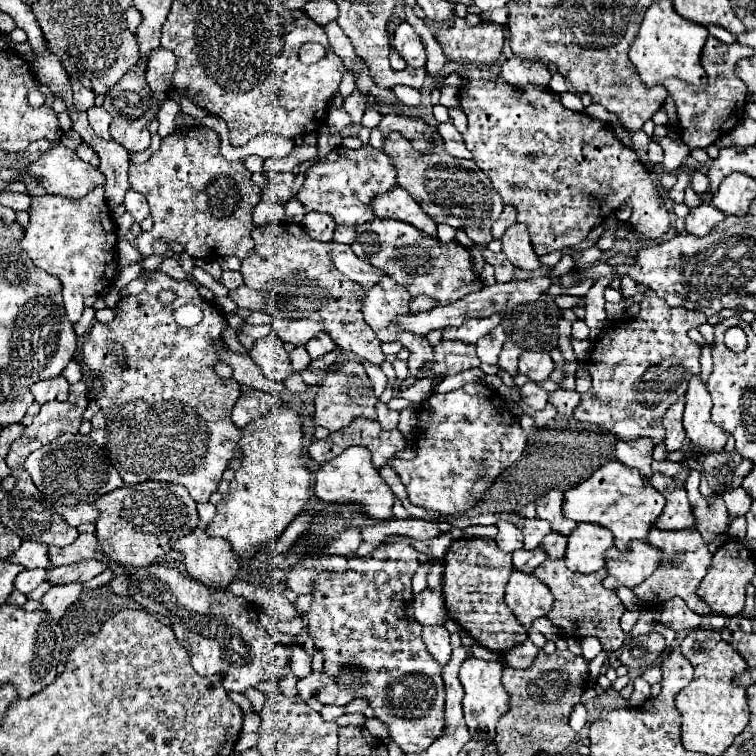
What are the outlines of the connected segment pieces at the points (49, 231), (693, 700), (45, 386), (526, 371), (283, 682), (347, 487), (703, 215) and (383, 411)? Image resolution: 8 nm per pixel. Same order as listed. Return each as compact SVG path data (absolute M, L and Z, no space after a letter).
M103 185L81 199L65 199L63 195L33 197L29 209L31 223L21 239L21 247L29 253L31 261L61 281L63 307L73 325L81 319L85 297L103 293L117 275L117 263L111 251L115 233L103 227L103 207L107 207Z
M695 631L685 635L681 649L695 669L691 683L675 697L675 705L681 713L683 747L689 751L721 755L749 723L745 687L737 683L737 675L747 669L747 661L727 641L705 637L705 633L695 635Z
M63 375L53 377L53 379L45 379L45 381L37 381L31 387L31 393L35 397L37 403L45 403L45 401L65 401L69 395L69 383Z
M525 351L519 357L519 373L531 381L545 381L553 373L555 363L547 351Z
M289 673L287 677L279 679L279 687L281 687L283 695L287 695L287 697L295 697L297 695L297 687L295 685L297 685L297 677L293 673Z
M353 445L341 455L329 459L327 463L321 465L321 469L315 473L315 495L321 501L327 503L355 503L361 507L363 513L375 519L389 519L393 517L391 507L393 507L393 491L391 487L383 481L379 471L371 463L371 451L365 447Z
M701 203L699 207L693 207L689 211L689 215L685 217L685 229L687 233L693 235L707 235L715 223L719 223L725 215L721 211L717 211L717 207L709 205L709 203Z
M377 403L377 421L379 421L379 425L385 429L385 431L389 431L389 429L393 429L393 427L397 427L397 421L399 421L399 413L397 411L391 411L385 403Z

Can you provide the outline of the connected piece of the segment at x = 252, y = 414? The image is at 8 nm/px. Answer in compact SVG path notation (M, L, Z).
M247 389L241 393L241 397L237 399L233 411L231 411L231 419L233 423L241 429L247 423L251 423L255 417L271 411L273 407L279 407L281 399L273 397L267 391L257 391L257 389Z

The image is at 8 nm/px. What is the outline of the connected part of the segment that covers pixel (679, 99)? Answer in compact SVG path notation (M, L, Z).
M709 37L701 55L701 65L707 71L707 79L709 79L707 87L701 93L697 93L691 85L679 79L671 78L663 83L669 95L675 99L677 115L683 125L683 141L689 145L689 149L713 145L719 137L727 135L743 117L745 113L743 107L747 103L747 87L739 77L735 77L733 67L741 57L749 57L749 55L751 49L745 45L739 43L727 45L715 37Z

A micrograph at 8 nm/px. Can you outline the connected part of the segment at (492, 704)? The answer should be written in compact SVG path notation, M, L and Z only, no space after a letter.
M465 659L461 669L459 669L459 679L465 689L463 697L463 713L465 713L465 723L469 729L469 735L477 741L483 739L495 739L495 727L497 719L501 713L507 711L507 701L509 693L505 691L501 683L501 673L503 673L503 663L501 661L483 661L483 659Z

